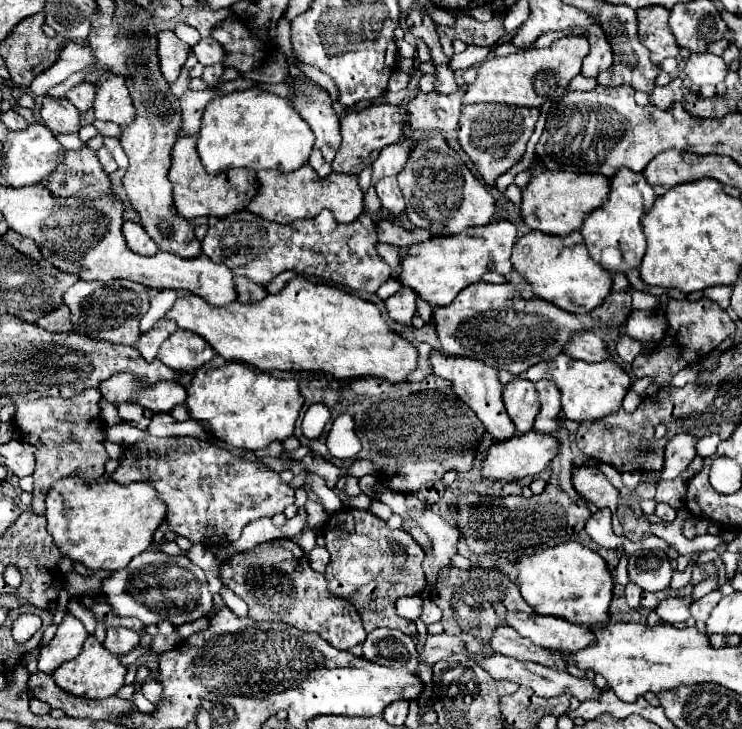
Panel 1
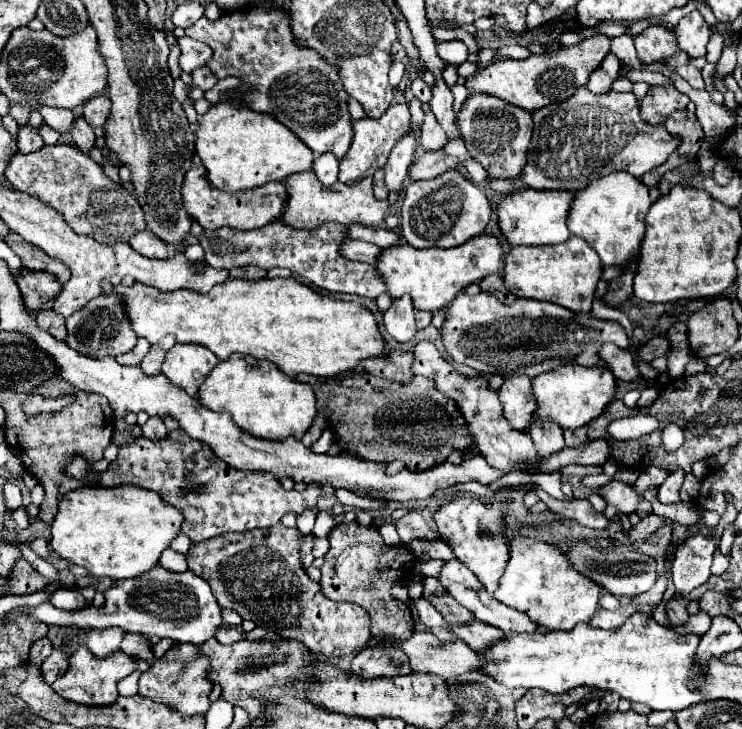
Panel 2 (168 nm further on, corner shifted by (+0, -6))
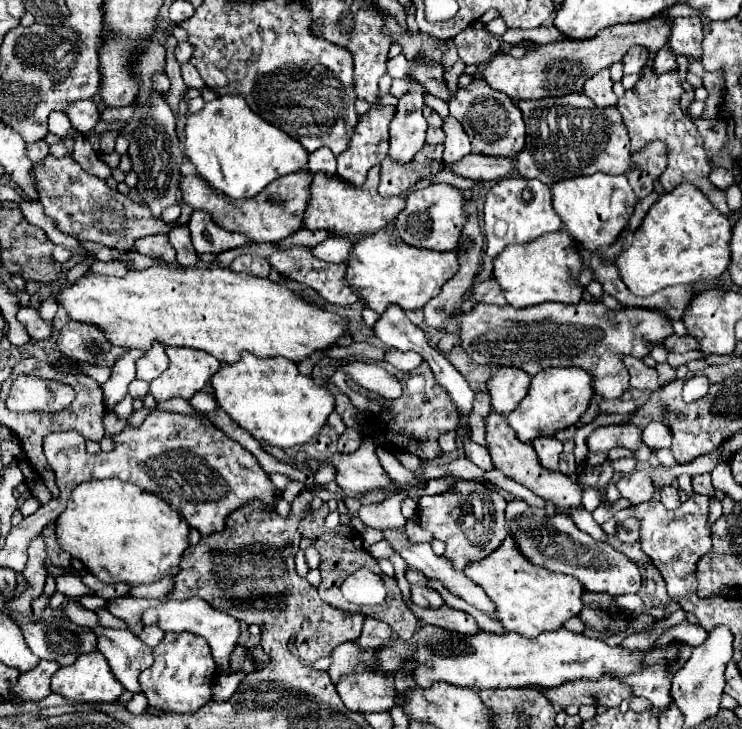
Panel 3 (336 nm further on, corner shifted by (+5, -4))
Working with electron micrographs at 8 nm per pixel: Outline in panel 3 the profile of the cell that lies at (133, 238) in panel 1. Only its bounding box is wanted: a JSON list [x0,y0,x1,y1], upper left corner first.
[134,234,176,264]

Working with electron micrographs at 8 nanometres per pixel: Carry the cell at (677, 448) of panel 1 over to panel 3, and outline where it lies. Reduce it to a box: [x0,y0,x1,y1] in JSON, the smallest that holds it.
[660,486,682,510]

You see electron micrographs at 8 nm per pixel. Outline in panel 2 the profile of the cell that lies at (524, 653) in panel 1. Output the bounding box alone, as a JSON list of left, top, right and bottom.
[451,620,503,652]

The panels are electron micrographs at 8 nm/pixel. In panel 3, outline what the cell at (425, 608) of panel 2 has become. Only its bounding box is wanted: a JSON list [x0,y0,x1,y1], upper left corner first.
[410,584,444,608]

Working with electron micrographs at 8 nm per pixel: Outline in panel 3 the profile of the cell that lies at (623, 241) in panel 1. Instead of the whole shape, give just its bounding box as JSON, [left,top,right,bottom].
[550,172,638,252]

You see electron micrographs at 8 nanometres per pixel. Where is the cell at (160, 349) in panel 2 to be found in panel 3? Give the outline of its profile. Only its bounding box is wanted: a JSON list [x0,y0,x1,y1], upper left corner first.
[136,342,168,382]

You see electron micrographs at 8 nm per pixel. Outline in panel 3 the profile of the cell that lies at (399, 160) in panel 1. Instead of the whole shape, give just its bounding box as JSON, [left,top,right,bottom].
[446,154,514,182]

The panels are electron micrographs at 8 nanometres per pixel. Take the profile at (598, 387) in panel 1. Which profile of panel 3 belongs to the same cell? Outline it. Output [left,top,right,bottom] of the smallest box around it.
[506,368,594,442]

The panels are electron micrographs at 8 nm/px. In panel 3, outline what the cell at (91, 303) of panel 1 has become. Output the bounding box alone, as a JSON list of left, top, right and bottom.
[56,320,126,368]

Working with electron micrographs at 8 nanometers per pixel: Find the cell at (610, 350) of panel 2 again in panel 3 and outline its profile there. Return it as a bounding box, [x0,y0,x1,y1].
[622,356,660,392]

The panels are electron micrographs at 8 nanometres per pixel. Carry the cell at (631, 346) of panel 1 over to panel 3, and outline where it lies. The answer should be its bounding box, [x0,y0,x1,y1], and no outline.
[664,336,700,354]

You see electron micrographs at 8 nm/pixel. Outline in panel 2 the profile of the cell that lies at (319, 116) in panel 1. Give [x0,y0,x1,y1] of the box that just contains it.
[185,6,351,160]

